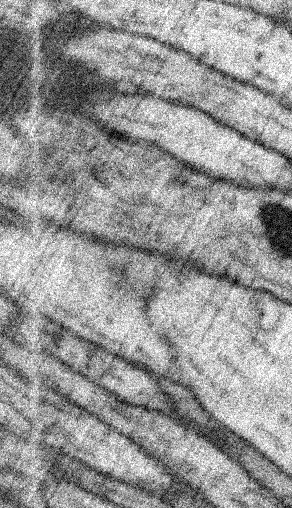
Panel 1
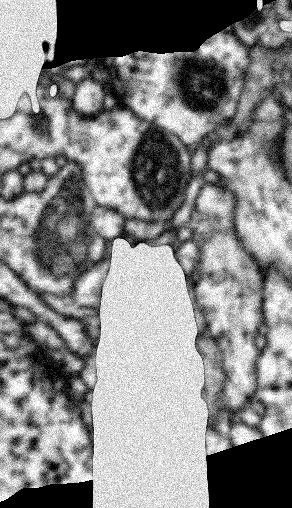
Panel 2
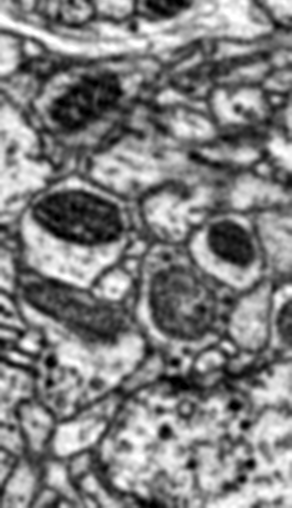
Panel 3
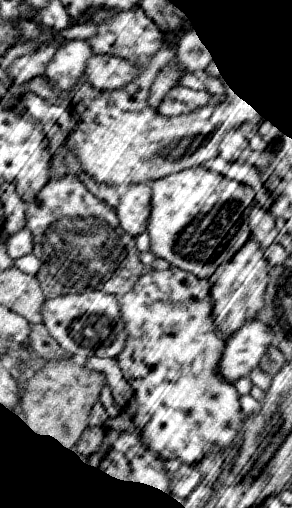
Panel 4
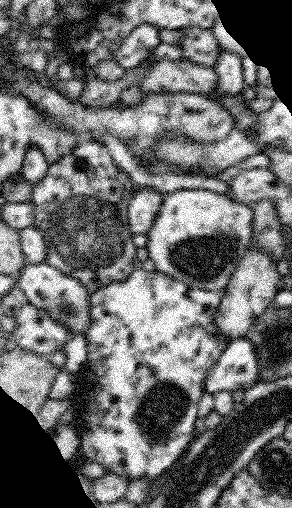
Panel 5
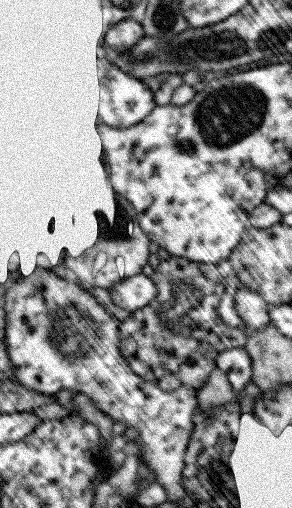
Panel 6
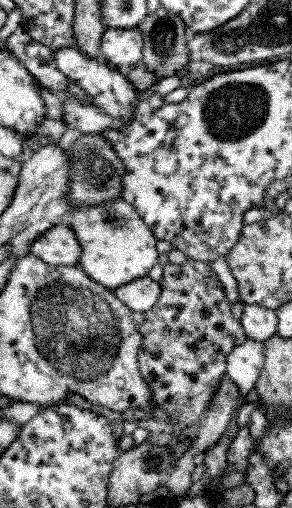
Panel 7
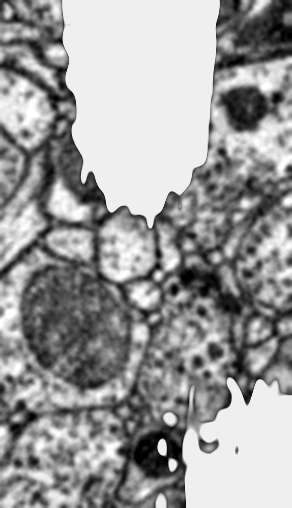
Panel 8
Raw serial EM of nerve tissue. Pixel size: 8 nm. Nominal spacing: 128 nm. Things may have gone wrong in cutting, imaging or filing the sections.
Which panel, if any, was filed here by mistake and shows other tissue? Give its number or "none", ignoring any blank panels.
1

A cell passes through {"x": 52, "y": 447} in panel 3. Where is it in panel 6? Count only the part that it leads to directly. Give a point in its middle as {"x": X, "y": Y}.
{"x": 10, "y": 428}

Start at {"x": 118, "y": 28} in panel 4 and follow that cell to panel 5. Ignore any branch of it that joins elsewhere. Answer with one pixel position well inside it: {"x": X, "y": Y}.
{"x": 198, "y": 46}

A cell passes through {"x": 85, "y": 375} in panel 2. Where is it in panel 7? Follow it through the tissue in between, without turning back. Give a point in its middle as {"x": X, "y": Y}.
{"x": 284, "y": 388}

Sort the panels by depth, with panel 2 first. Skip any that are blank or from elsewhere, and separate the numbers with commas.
2, 3, 4, 5, 6, 7, 8

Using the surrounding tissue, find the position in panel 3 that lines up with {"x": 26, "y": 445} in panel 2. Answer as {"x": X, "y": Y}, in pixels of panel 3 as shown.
{"x": 290, "y": 427}

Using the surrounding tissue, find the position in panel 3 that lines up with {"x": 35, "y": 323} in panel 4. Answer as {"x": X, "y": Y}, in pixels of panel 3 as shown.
{"x": 270, "y": 297}

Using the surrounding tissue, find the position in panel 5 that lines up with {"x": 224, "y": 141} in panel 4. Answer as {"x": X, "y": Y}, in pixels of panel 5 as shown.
{"x": 252, "y": 166}

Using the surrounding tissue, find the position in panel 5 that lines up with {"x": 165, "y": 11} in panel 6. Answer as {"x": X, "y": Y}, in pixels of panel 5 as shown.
{"x": 272, "y": 463}

